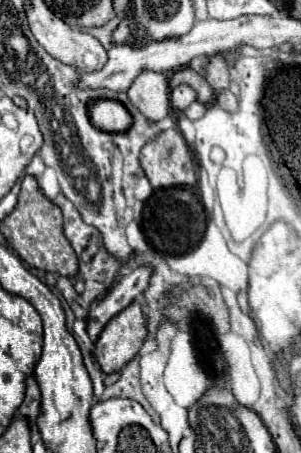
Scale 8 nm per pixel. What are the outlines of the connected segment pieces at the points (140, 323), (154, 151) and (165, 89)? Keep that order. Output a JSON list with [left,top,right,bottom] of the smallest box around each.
[[95,303,145,371],[141,129,195,187],[127,73,169,123]]

